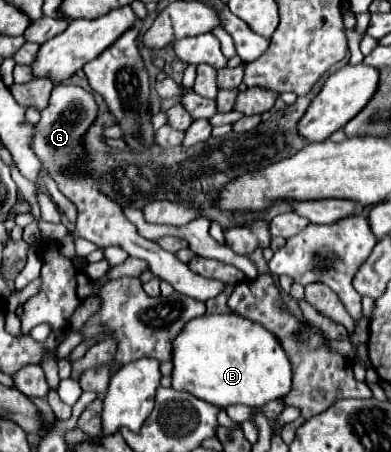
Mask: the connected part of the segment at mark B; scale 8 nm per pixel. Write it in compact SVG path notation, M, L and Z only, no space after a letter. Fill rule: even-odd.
M224 313L224 315L202 315L198 319L192 319L186 327L186 331L182 331L182 335L178 335L178 339L174 339L174 373L172 373L172 387L174 389L184 389L184 391L190 391L192 395L196 395L198 399L204 399L206 403L212 403L216 407L228 407L228 405L236 405L236 403L242 403L242 405L252 405L252 407L262 407L264 403L272 401L272 399L280 399L280 397L286 397L292 389L292 363L286 355L286 351L282 349L282 345L278 343L278 339L266 331L262 325L246 319L246 317L240 317L236 313Z

